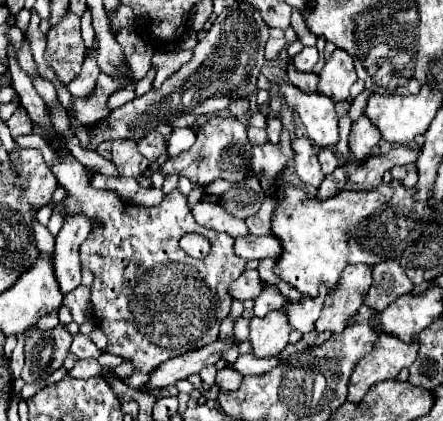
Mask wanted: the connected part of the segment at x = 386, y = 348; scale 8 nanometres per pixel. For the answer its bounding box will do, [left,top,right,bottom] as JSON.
[347,334,419,404]

